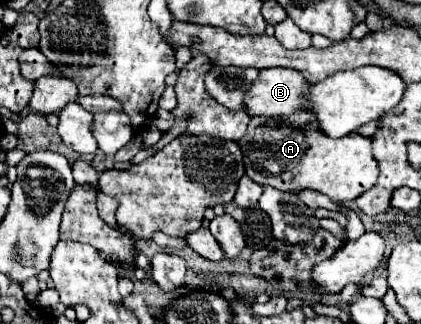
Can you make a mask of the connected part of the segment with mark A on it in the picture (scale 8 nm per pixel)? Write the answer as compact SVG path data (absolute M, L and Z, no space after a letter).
M307 110L293 112L291 116L285 118L251 118L249 130L241 138L239 146L243 150L247 176L261 186L273 186L283 192L297 192L303 188L311 188L329 196L333 202L345 204L355 200L365 190L369 190L373 182L377 182L379 174L379 166L371 150L371 138L361 136L357 132L347 134L343 138L329 138L327 134L321 134L321 130L317 130L317 118L313 118L313 114L309 114Z

